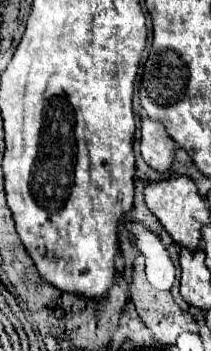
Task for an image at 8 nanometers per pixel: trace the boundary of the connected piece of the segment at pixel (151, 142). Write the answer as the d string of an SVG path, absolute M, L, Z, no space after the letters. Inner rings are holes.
M142 119L140 151L144 161L158 173L168 173L174 161L174 141L168 139L164 127L152 119Z

